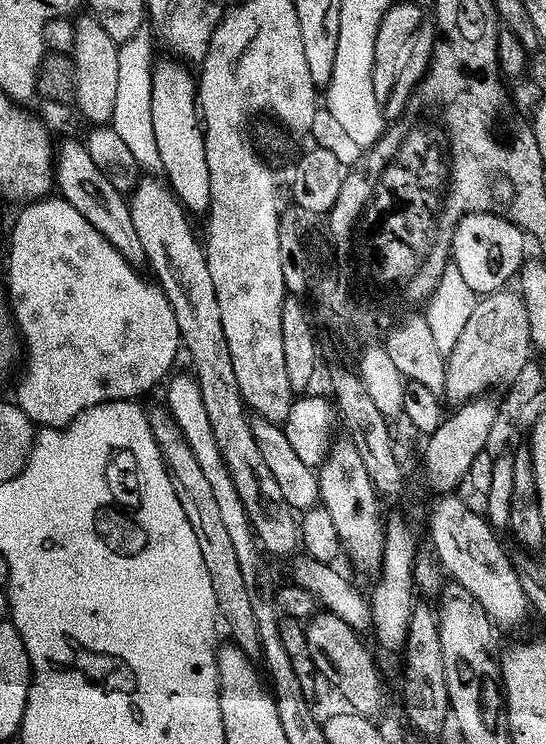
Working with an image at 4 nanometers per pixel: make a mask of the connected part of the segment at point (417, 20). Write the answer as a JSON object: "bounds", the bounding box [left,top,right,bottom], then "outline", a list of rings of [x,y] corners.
{"bounds":[374,2,437,118],"outline":[[[397,2],[382,18],[374,42],[374,90],[380,99],[380,107],[385,117],[396,118],[408,104],[410,94],[420,77],[428,70],[428,61],[432,59],[432,43],[437,38],[434,20],[416,4]]]}

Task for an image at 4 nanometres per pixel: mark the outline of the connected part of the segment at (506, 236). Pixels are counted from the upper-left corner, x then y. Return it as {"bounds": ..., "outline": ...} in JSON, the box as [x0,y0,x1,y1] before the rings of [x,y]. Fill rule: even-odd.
{"bounds":[450,211,526,294],"outline":[[[492,211],[466,214],[460,219],[458,226],[454,230],[450,260],[451,263],[458,266],[459,272],[462,273],[463,280],[470,285],[470,290],[474,290],[477,294],[498,292],[507,285],[504,283],[506,283],[511,276],[513,279],[513,277],[519,273],[520,265],[523,264],[526,259],[524,240],[526,241],[525,233],[521,232],[516,224],[511,224],[505,216],[498,216]]]}

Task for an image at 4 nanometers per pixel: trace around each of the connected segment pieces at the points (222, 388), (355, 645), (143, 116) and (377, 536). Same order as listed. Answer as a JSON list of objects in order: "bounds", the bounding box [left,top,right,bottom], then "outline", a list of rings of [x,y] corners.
[{"bounds":[128,175,301,557],"outline":[[[141,175],[128,200],[130,218],[134,218],[134,230],[138,230],[147,267],[152,267],[155,283],[166,294],[174,310],[174,318],[178,318],[183,351],[186,356],[188,352],[192,359],[191,371],[202,390],[202,402],[206,402],[214,440],[218,442],[218,450],[230,470],[230,478],[234,478],[238,498],[242,498],[242,506],[246,506],[252,531],[269,557],[291,557],[301,547],[300,521],[290,502],[286,502],[274,474],[270,474],[254,442],[249,413],[234,378],[234,362],[230,362],[230,346],[226,346],[226,334],[222,331],[218,294],[214,294],[214,282],[210,278],[203,243],[199,239],[196,241],[188,222],[189,215],[165,181],[160,178],[155,180],[152,176],[155,175]]]},{"bounds":[304,610,388,718],"outline":[[[320,610],[304,624],[306,634],[306,650],[310,650],[313,669],[320,672],[344,695],[344,700],[351,711],[360,716],[376,718],[376,715],[388,704],[388,696],[384,693],[384,684],[376,664],[363,644],[361,633],[355,632],[342,618],[333,612]]]},{"bounds":[110,30,160,170],"outline":[[[141,30],[119,45],[118,94],[114,97],[114,114],[110,121],[110,127],[118,134],[118,138],[126,142],[127,149],[134,154],[139,167],[144,170],[156,170],[160,167],[158,146],[154,143],[154,122],[150,118],[154,67],[152,44],[154,45],[153,37],[147,31]]]},{"bounds":[318,438,385,573],"outline":[[[350,438],[337,439],[333,443],[324,463],[318,469],[320,477],[320,504],[326,510],[330,510],[330,519],[338,530],[343,551],[352,558],[352,564],[360,572],[375,573],[383,560],[383,544],[385,532],[385,517],[380,517],[381,497],[376,491],[374,482],[370,482],[370,474],[366,474],[366,466],[362,463],[362,454],[354,446]]]}]

